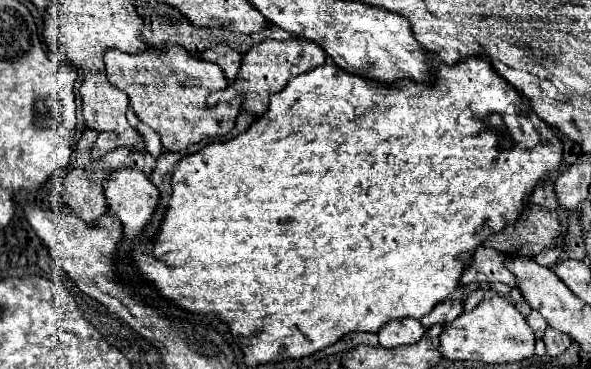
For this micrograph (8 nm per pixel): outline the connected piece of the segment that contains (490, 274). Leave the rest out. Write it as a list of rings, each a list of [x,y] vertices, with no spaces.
[[[478,247],[472,255],[472,261],[464,267],[462,277],[460,277],[460,285],[468,285],[468,283],[480,283],[480,281],[498,281],[498,283],[506,283],[510,287],[514,287],[514,275],[504,267],[506,255],[488,249],[488,247]]]

